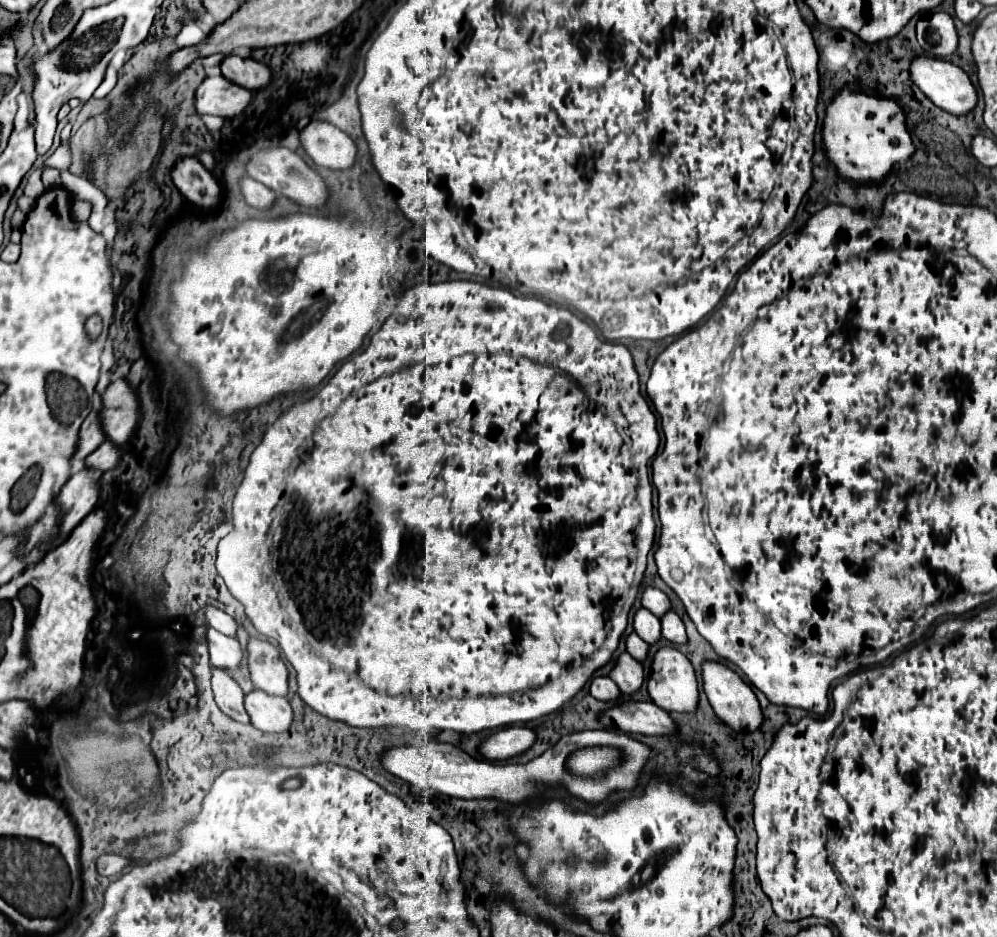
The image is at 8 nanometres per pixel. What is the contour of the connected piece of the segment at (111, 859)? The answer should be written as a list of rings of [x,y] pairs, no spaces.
[[[102,855],[98,859],[96,867],[98,867],[100,875],[116,875],[116,873],[120,873],[120,869],[130,865],[130,861],[134,861],[134,859],[128,859],[122,855]]]

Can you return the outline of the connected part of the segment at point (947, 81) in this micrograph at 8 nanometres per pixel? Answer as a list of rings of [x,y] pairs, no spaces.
[[[916,57],[910,67],[910,79],[918,83],[920,91],[940,109],[952,113],[952,115],[966,115],[966,111],[974,111],[978,105],[978,89],[972,83],[972,79],[962,71],[958,65],[944,61],[944,59],[934,59],[934,57]]]

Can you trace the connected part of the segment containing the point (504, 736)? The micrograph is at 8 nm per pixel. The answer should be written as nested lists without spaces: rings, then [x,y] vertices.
[[[514,725],[492,733],[480,745],[480,753],[488,759],[506,761],[524,751],[528,751],[536,743],[536,731],[524,725]]]

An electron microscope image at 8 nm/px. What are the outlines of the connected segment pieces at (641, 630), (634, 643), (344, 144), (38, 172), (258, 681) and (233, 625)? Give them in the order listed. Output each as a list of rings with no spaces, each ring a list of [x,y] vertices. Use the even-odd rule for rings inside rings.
[[[640,609],[634,615],[634,631],[648,643],[654,645],[662,639],[662,625],[656,615],[652,615],[648,609]]]
[[[636,633],[628,635],[628,639],[626,639],[626,651],[628,651],[636,661],[640,661],[640,663],[648,657],[648,645],[646,645]]]
[[[312,121],[300,133],[306,153],[318,167],[332,171],[352,169],[356,163],[356,145],[354,141],[340,131],[338,127],[326,121]]]
[[[38,167],[38,169],[34,169],[34,171],[30,173],[28,185],[26,185],[26,189],[24,189],[24,195],[32,197],[32,199],[38,199],[38,197],[42,195],[42,171],[44,171],[44,167]]]
[[[260,639],[248,643],[248,667],[256,689],[268,695],[288,695],[288,669],[274,645]]]
[[[206,607],[206,621],[208,621],[210,627],[214,627],[216,631],[230,635],[230,637],[236,637],[236,631],[240,627],[228,613],[224,613],[216,607]]]

